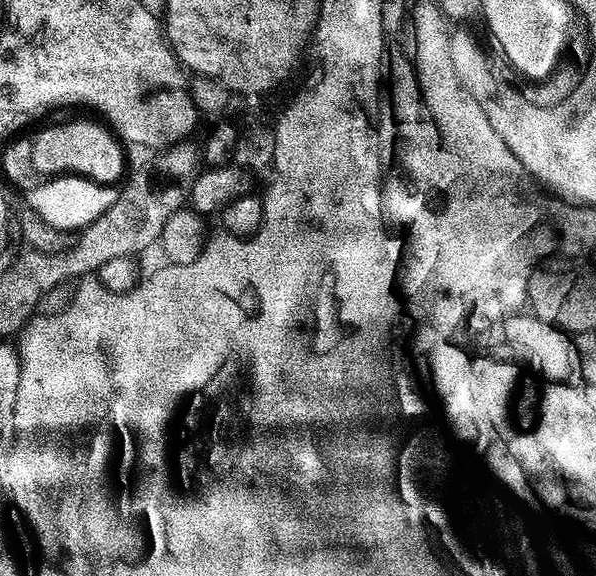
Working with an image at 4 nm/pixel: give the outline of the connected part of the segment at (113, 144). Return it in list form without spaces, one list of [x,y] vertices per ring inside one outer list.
[[[57,123],[54,127],[43,128],[38,135],[34,134],[31,162],[35,169],[39,169],[42,177],[64,176],[68,173],[70,176],[84,176],[96,183],[116,184],[116,179],[126,174],[122,144],[108,126],[98,123]]]

